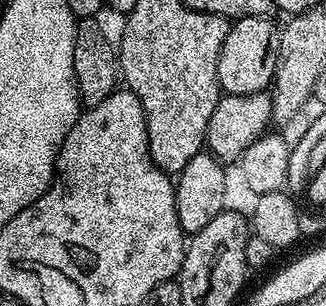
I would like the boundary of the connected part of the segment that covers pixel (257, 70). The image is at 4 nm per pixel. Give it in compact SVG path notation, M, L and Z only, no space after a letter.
M241 17L228 26L228 34L218 55L218 83L227 96L263 93L276 75L280 29L268 17Z

